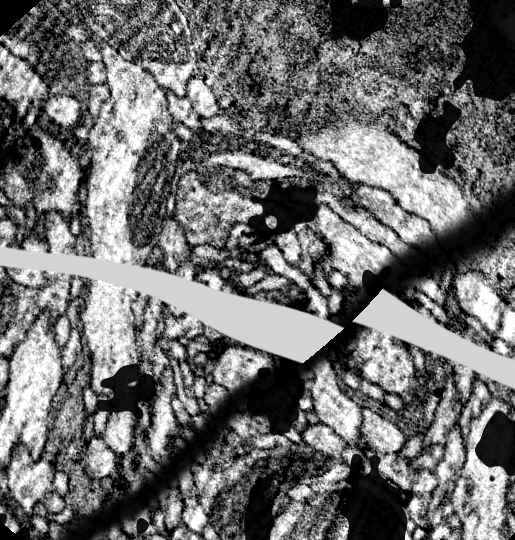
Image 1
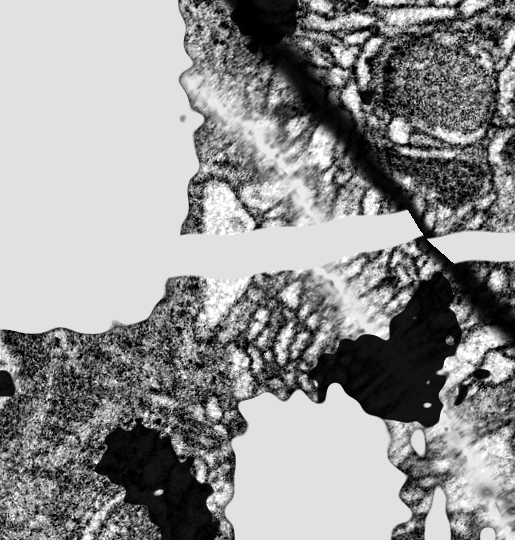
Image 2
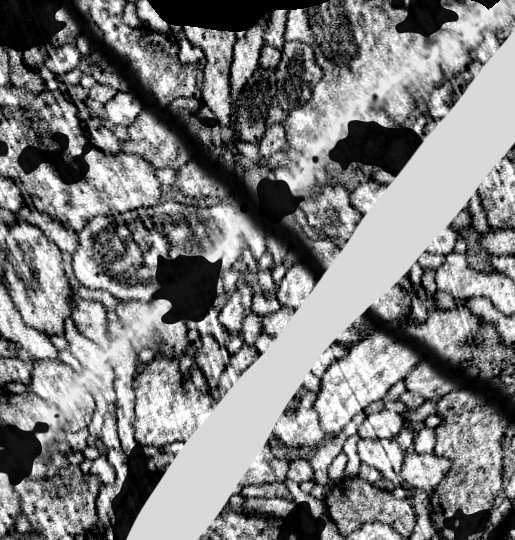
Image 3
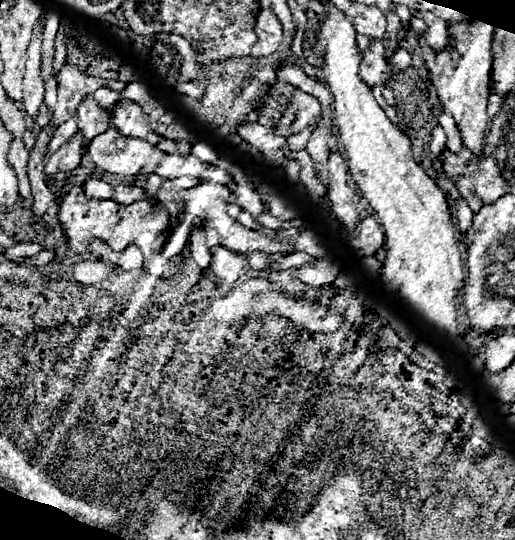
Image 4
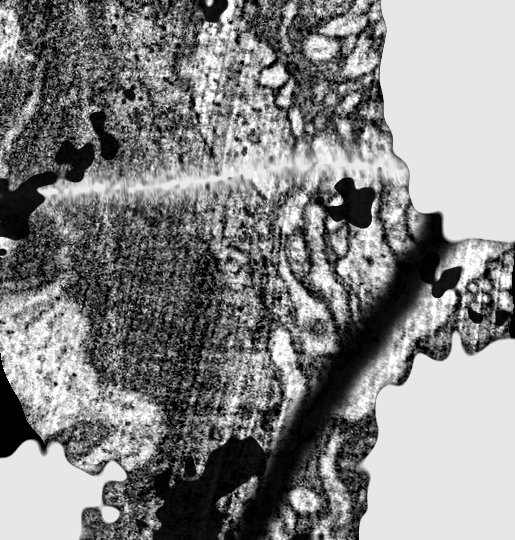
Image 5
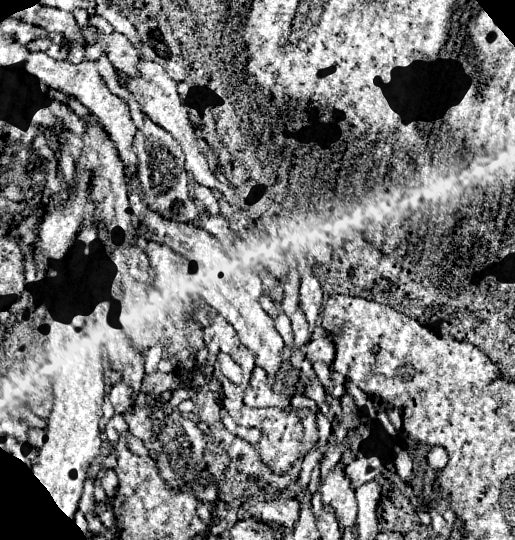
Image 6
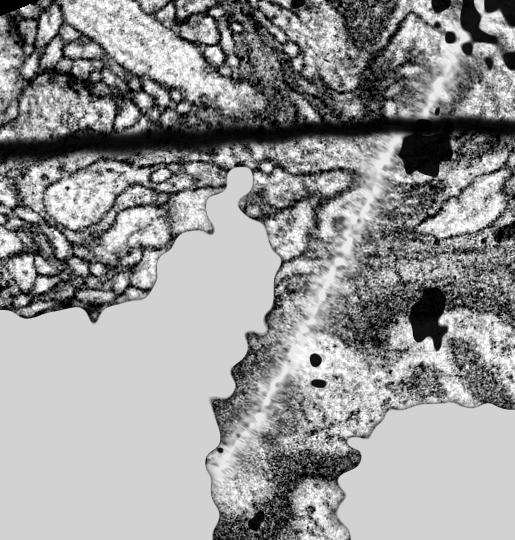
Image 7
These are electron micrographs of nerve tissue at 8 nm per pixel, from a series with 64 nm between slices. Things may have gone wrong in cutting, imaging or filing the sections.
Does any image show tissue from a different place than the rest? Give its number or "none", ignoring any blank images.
3

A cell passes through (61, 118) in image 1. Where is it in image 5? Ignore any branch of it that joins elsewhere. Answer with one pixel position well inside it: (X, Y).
(304, 499)

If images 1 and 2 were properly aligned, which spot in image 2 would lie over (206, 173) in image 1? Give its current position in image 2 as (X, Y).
(223, 423)

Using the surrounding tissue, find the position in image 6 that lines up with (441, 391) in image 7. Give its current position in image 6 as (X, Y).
(324, 62)

